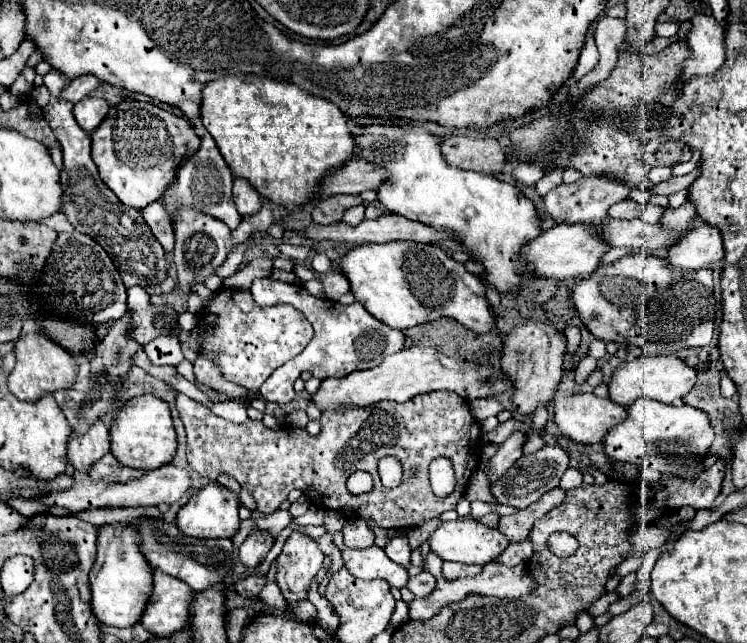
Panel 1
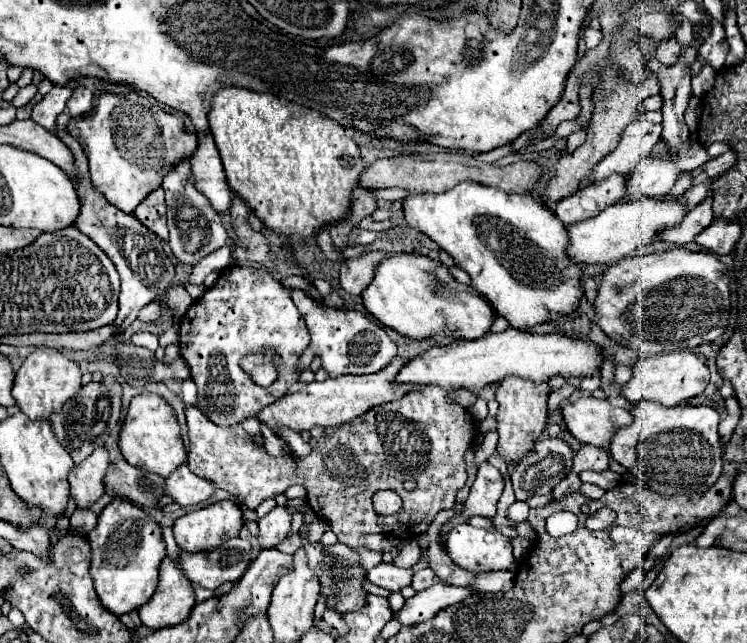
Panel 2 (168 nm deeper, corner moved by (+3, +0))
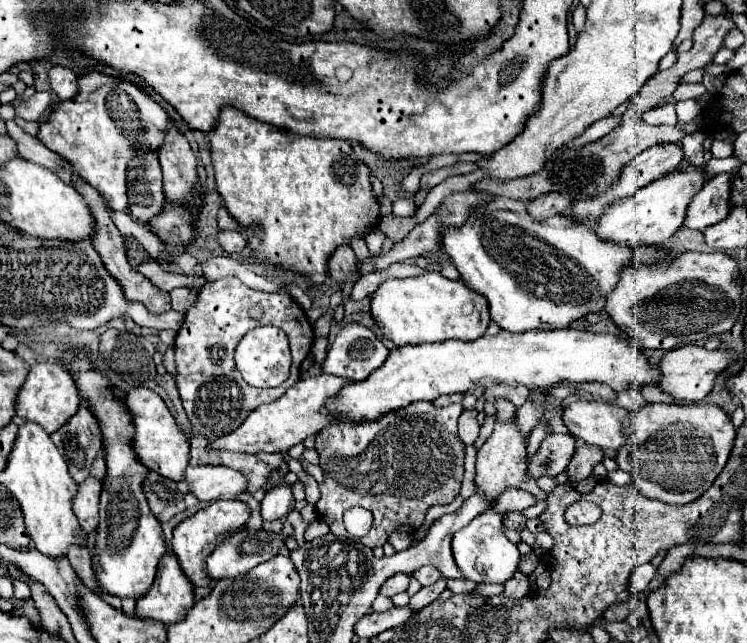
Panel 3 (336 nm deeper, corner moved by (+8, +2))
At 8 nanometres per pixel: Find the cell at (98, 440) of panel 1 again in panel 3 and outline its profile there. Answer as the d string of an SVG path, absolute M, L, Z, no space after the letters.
M89 476L81 486L79 494L73 500L73 512L81 524L81 528L91 534L95 532L99 524L99 494L101 494L101 482L93 476Z

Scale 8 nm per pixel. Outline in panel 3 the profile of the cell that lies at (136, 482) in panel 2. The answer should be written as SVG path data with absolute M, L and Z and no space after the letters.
M149 472L145 484L143 484L145 496L149 500L151 512L159 522L169 522L173 516L187 510L183 502L183 494L177 490L177 482L163 478L155 472Z

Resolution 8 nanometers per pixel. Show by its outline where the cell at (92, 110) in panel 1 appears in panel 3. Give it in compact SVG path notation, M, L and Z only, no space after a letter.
M57 64L49 70L49 84L51 90L61 98L61 100L69 100L77 94L77 76L73 70Z

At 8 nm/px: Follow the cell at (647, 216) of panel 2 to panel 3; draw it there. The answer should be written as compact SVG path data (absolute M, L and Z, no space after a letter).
M693 164L681 166L681 170L675 170L639 188L637 194L631 198L625 198L625 202L609 206L597 222L597 236L609 242L631 246L631 248L641 244L663 244L683 226L685 212L691 198L703 188L707 180L709 178L703 166L693 166Z

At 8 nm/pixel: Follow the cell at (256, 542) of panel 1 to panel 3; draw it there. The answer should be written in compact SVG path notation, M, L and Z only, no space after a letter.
M279 484L265 494L261 502L261 516L263 520L277 520L277 518L287 516L291 508L295 508L291 484Z

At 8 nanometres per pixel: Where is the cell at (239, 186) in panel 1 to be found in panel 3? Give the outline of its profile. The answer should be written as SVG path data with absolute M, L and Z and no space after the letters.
M223 230L219 232L219 246L229 252L229 254L237 254L245 248L245 238L239 232L231 232L231 230Z

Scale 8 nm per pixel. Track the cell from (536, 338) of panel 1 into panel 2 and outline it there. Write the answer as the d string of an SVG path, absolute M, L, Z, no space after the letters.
M508 376L498 384L496 400L500 404L500 410L496 414L496 420L498 420L500 440L496 452L502 454L506 462L520 462L532 450L536 438L546 428L548 396L550 396L548 382L532 382L532 380L522 380L518 376Z

